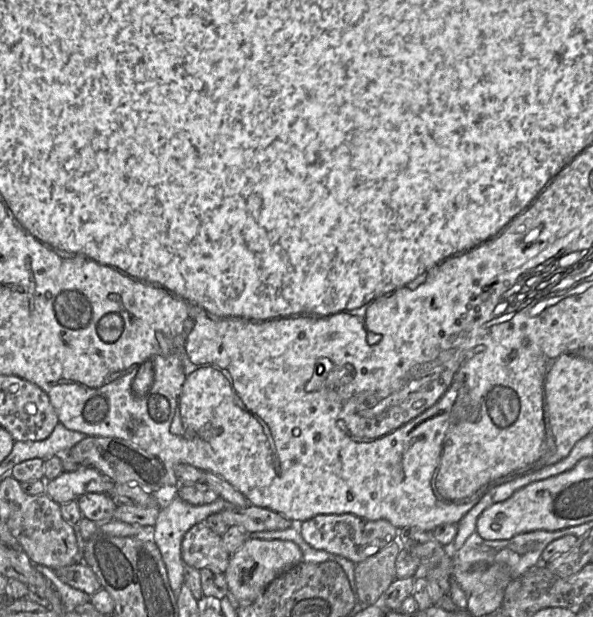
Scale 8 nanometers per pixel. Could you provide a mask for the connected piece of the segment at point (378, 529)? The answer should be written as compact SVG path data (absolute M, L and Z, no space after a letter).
M320 514L298 525L302 538L312 548L342 556L355 564L397 540L398 528L381 519L369 521L354 514Z

